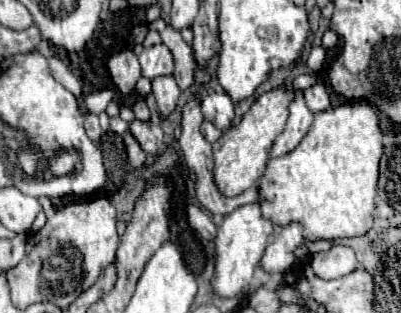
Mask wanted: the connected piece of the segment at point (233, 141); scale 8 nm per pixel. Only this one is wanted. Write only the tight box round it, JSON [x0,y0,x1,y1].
[213,87,295,197]

